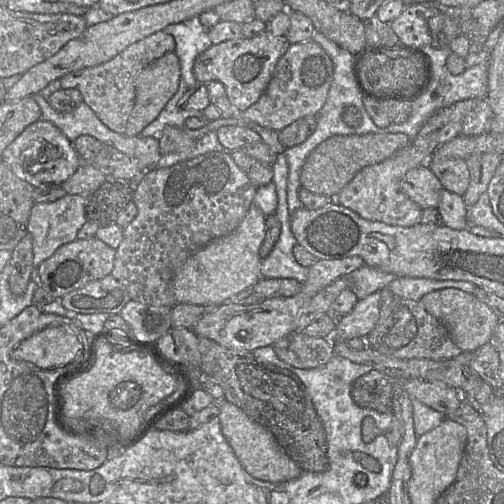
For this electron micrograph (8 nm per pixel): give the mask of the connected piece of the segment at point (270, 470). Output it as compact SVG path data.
M224 400L219 402L221 430L245 471L252 477L281 483L298 478L303 470L278 445L273 434L249 418L239 407Z

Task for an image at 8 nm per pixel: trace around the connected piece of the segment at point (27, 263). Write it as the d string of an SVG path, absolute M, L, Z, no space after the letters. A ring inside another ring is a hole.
M27 233L13 249L10 264L10 290L14 295L22 295L27 289L34 269L33 237L30 233Z

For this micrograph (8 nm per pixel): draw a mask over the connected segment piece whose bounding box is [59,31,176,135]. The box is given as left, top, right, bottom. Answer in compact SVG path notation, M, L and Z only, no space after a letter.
M164 31L155 32L139 40L111 60L94 66L67 74L60 78L62 89L76 89L96 116L112 131L125 134L130 113L136 100L136 77L138 73L169 52L175 51L176 43L172 35Z

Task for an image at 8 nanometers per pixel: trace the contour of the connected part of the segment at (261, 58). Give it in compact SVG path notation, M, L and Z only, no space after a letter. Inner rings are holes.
M269 28L254 37L242 37L212 44L194 60L194 76L198 83L219 81L223 84L230 103L243 112L254 104L265 91L280 57L290 46L285 35L275 36Z

